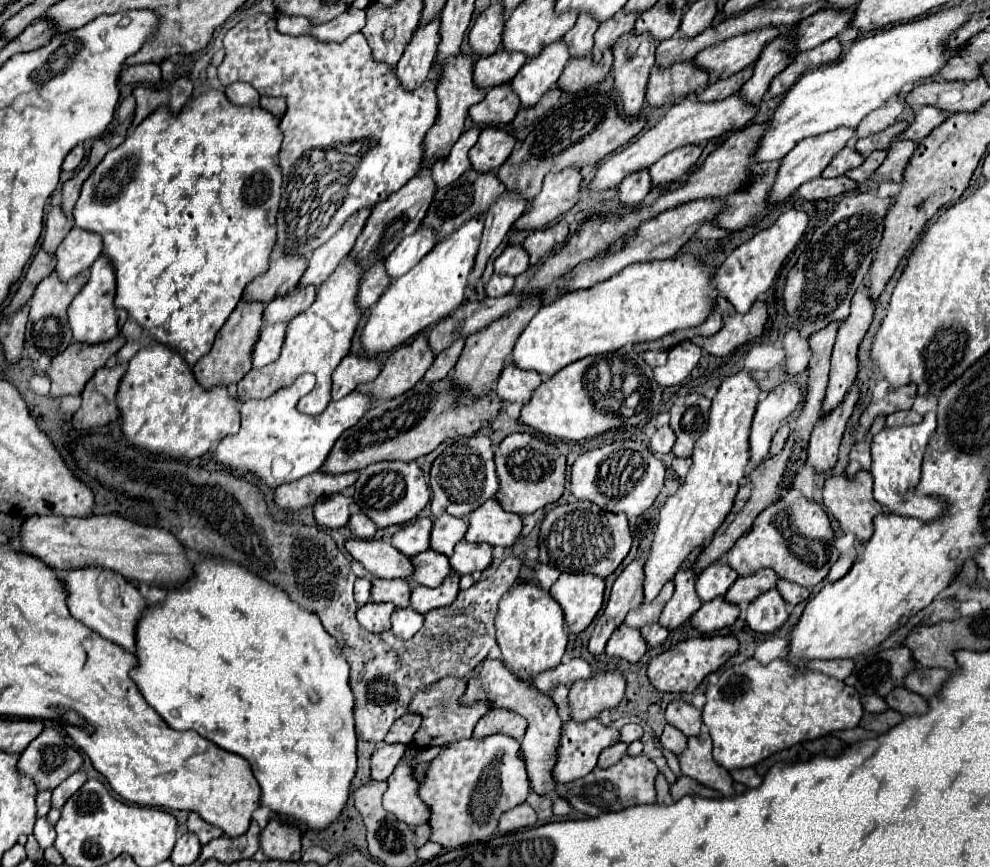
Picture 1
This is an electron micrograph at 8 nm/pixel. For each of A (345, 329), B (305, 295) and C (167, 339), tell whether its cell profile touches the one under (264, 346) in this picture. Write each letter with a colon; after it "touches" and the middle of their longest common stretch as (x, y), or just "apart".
A: touches (279, 353)
B: touches (275, 323)
C: apart

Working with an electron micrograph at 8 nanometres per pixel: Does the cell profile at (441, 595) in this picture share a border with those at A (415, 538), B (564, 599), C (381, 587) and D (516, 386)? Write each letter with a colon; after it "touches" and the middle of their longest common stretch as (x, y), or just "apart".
A: apart
B: apart
C: touches (410, 596)
D: apart

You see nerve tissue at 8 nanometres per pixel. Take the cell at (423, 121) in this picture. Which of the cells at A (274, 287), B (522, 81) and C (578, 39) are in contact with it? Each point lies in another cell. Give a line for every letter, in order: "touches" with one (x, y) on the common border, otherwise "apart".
A: touches (294, 255)
B: apart
C: apart

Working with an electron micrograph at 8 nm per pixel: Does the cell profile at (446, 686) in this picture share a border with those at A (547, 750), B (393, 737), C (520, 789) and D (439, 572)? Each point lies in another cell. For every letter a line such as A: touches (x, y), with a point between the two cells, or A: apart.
A: touches (471, 704)
B: touches (420, 723)
C: touches (458, 740)
D: apart

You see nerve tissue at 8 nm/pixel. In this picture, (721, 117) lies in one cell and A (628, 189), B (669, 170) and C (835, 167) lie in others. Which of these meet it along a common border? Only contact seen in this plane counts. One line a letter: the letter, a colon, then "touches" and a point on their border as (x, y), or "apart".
A: touches (629, 175)
B: touches (673, 151)
C: apart

